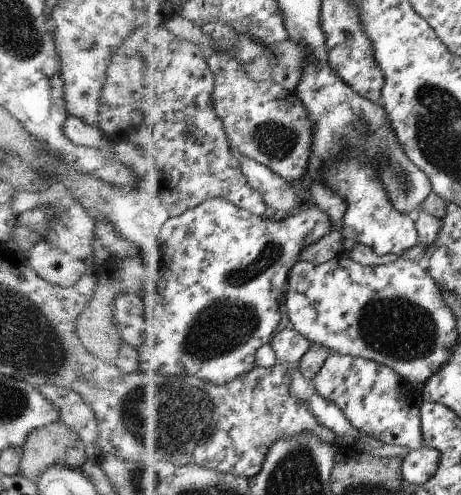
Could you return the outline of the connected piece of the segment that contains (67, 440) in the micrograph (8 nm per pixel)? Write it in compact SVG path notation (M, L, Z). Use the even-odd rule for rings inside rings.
M58 419L28 435L19 469L28 479L38 479L57 462L79 469L85 465L85 445L78 432Z

